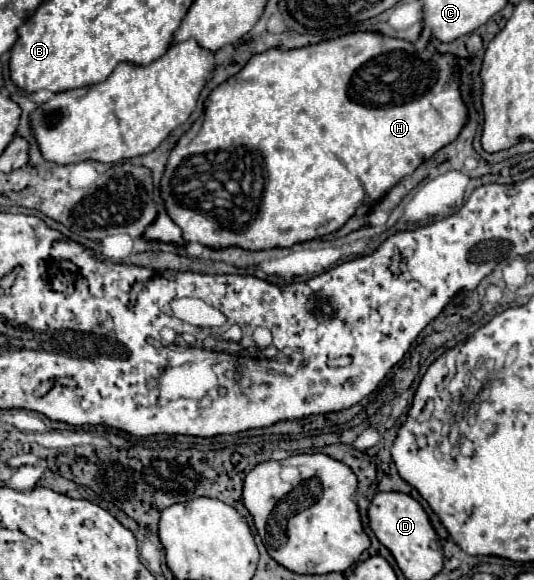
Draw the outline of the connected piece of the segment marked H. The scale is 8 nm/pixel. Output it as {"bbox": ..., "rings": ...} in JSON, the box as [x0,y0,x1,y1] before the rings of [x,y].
{"bbox":[160,33,468,251],"rings":[[[348,33],[300,49],[288,49],[288,51],[270,49],[266,53],[254,55],[238,75],[226,79],[208,95],[202,115],[178,139],[176,147],[172,149],[166,171],[160,179],[160,197],[164,201],[164,209],[168,217],[182,229],[184,241],[190,243],[196,241],[212,249],[240,247],[240,249],[260,251],[272,247],[292,247],[294,243],[312,241],[338,231],[354,215],[358,207],[380,201],[400,179],[412,175],[414,169],[424,159],[432,157],[438,149],[452,143],[462,131],[462,127],[466,125],[468,111],[460,97],[458,81],[454,77],[448,79],[448,71],[452,75],[452,59],[454,59],[452,55],[440,55],[432,47],[416,55],[412,43],[378,33]]]}

